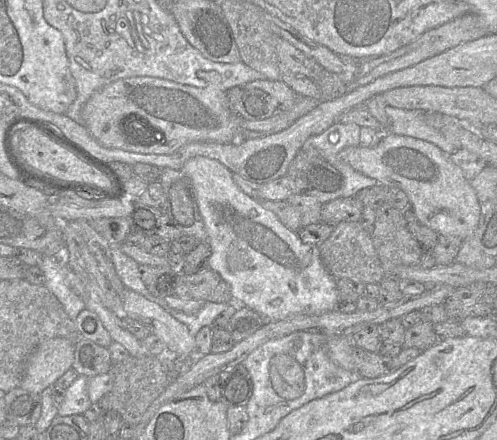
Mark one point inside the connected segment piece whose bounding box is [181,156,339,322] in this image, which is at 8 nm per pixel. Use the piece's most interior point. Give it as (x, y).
(267, 267)

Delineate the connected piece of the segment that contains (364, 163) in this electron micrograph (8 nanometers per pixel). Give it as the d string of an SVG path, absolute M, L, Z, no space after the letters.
M385 130L376 146L347 147L339 153L339 158L354 170L376 179L378 184L403 190L419 222L439 236L455 236L464 240L478 226L481 203L470 181L451 161L450 155L430 142Z

